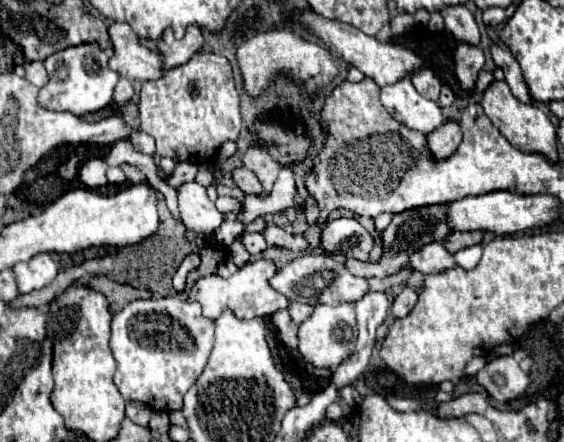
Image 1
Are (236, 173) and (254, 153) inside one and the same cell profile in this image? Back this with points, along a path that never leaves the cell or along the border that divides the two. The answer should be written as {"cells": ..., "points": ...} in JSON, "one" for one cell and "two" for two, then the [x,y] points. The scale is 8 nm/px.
{"cells":"two","points":[[243,167],[251,170],[259,179],[259,182],[261,182],[263,193],[256,195]]}

